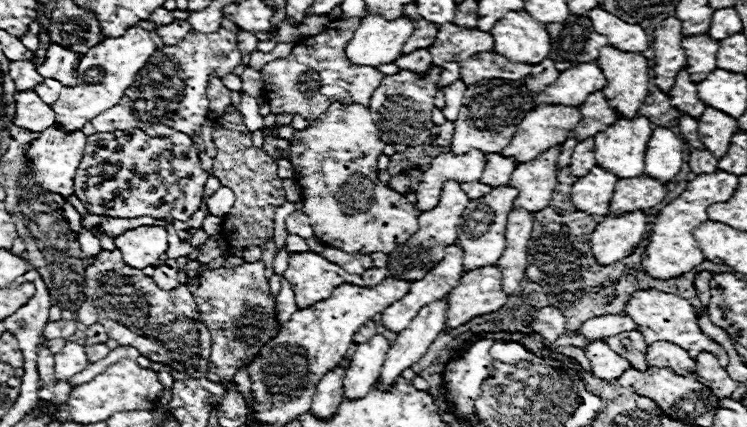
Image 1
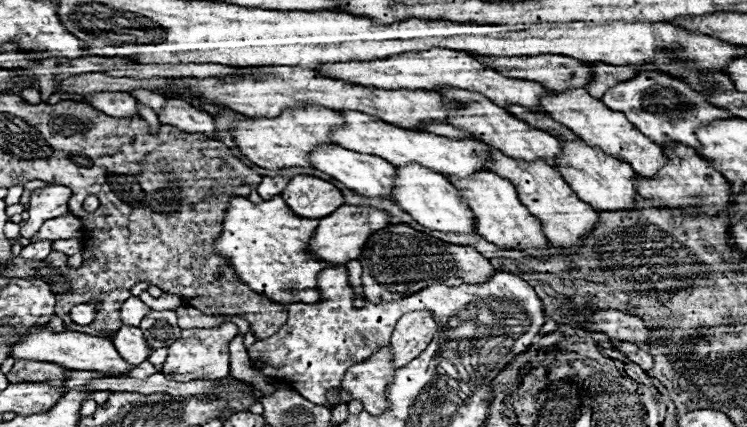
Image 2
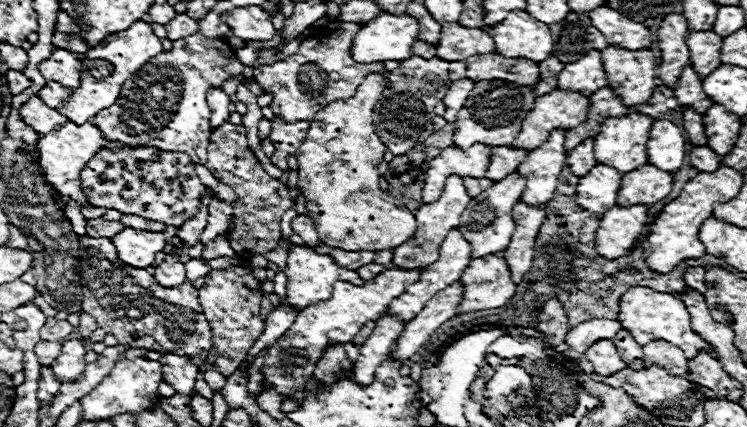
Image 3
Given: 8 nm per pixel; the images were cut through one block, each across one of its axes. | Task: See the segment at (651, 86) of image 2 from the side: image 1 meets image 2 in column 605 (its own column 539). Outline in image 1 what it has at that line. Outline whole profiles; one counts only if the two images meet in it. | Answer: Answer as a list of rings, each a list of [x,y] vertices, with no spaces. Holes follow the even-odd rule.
[[[586,62],[572,66],[570,70],[560,72],[558,80],[550,84],[544,92],[532,94],[534,106],[538,104],[572,104],[580,106],[588,94],[602,90],[606,86],[606,78],[598,66],[598,62]]]

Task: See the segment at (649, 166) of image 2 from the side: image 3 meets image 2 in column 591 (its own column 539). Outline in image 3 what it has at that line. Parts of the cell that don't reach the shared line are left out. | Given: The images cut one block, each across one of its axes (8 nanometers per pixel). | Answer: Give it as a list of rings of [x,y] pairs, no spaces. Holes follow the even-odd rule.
[[[556,88],[550,94],[538,96],[534,110],[530,110],[526,122],[522,122],[522,134],[518,134],[514,148],[538,148],[554,128],[570,130],[582,124],[588,118],[588,108],[590,98],[580,92]]]

